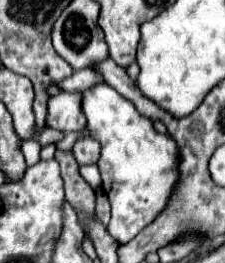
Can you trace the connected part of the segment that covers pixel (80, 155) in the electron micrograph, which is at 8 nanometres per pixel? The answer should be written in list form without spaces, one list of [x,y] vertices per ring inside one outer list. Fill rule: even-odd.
[[[83,136],[75,142],[73,146],[73,156],[77,160],[77,164],[97,164],[99,160],[99,152],[101,152],[101,146],[97,140],[93,140],[91,136]]]

